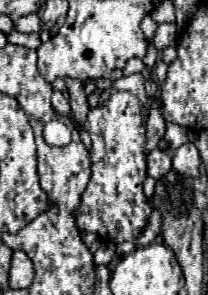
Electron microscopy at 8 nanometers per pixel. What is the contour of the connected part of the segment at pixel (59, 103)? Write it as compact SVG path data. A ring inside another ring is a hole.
M54 91L52 95L52 107L60 113L60 115L70 115L70 97L66 91Z

